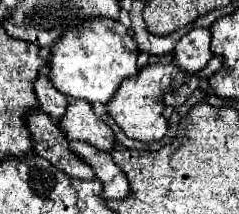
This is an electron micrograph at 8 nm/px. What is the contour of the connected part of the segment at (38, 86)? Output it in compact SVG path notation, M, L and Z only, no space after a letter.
M45 68L39 72L39 76L33 82L33 90L35 96L39 100L39 108L53 120L61 120L61 114L65 114L65 106L69 104L67 98L63 94L57 94L57 90L53 90L49 76L45 72Z

